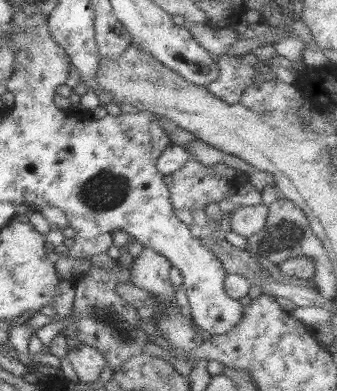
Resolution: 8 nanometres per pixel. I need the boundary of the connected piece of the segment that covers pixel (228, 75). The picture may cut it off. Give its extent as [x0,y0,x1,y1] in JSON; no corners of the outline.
[204,52,257,103]

